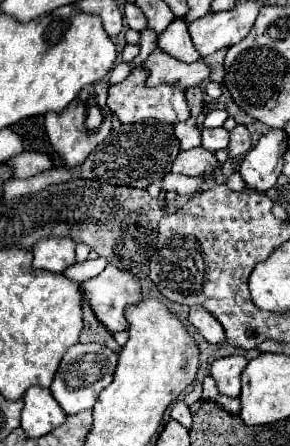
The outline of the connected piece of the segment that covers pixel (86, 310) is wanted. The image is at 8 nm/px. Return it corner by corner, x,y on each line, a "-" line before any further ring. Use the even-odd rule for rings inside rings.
81,291
81,295
83,295
83,331
81,331
79,343
99,343
99,345
105,345
105,347
113,349
115,353
119,353
121,347
117,345
113,335
105,329
105,325
101,327
101,321
97,321
95,313
91,313
93,309
85,297
85,291

